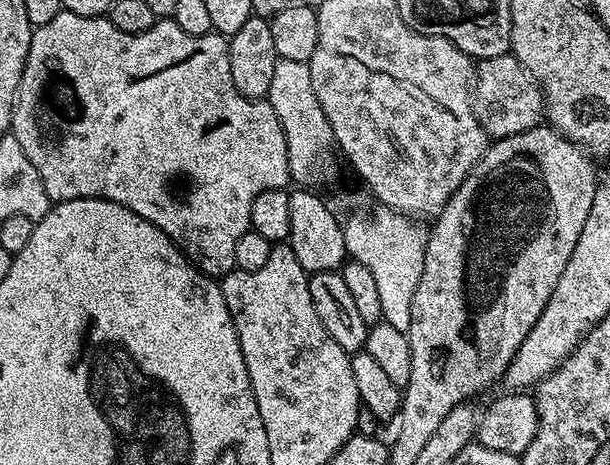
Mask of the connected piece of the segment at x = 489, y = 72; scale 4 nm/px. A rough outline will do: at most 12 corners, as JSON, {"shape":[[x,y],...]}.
{"shape":[[511,52],[476,63],[475,116],[490,139],[542,121],[545,96]]}

